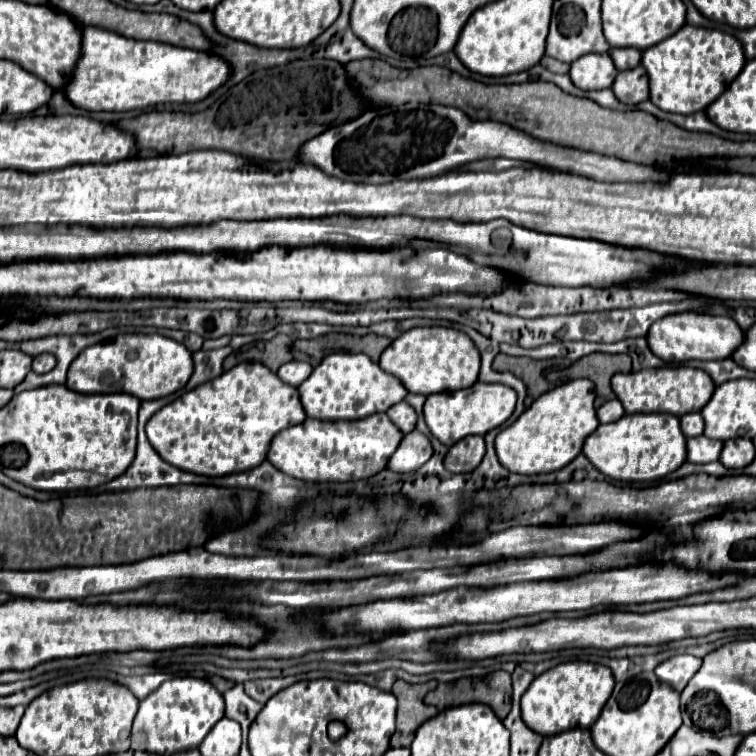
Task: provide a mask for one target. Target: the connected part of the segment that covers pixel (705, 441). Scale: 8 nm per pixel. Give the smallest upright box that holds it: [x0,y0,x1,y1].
[688,435,724,463]

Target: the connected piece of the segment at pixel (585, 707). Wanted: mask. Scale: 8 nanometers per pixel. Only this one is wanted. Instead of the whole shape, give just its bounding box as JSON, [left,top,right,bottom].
[522,661,615,735]

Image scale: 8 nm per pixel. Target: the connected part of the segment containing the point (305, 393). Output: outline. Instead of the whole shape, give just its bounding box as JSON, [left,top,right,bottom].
[298,353,408,421]

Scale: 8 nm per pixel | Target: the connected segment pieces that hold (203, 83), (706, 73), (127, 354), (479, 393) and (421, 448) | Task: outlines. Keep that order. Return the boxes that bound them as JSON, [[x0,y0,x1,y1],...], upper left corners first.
[[66,27,232,111],[642,25,744,115],[66,333,192,399],[424,381,516,447],[388,429,432,473]]

